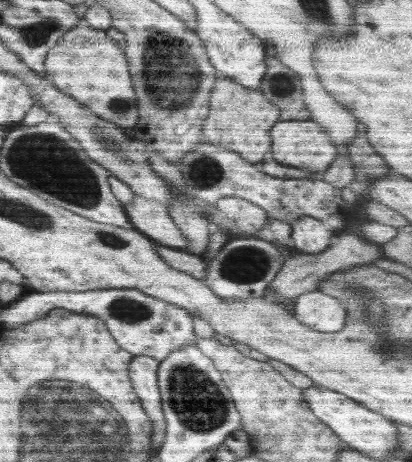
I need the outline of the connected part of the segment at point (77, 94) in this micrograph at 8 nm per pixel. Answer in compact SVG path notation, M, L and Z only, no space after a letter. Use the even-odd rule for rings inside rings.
M84 19L68 30L56 44L48 50L44 59L45 78L58 90L76 98L94 114L118 127L133 128L140 116L136 108L136 96L132 90L132 78L128 74L128 62L124 50L116 44L105 30L96 30Z

